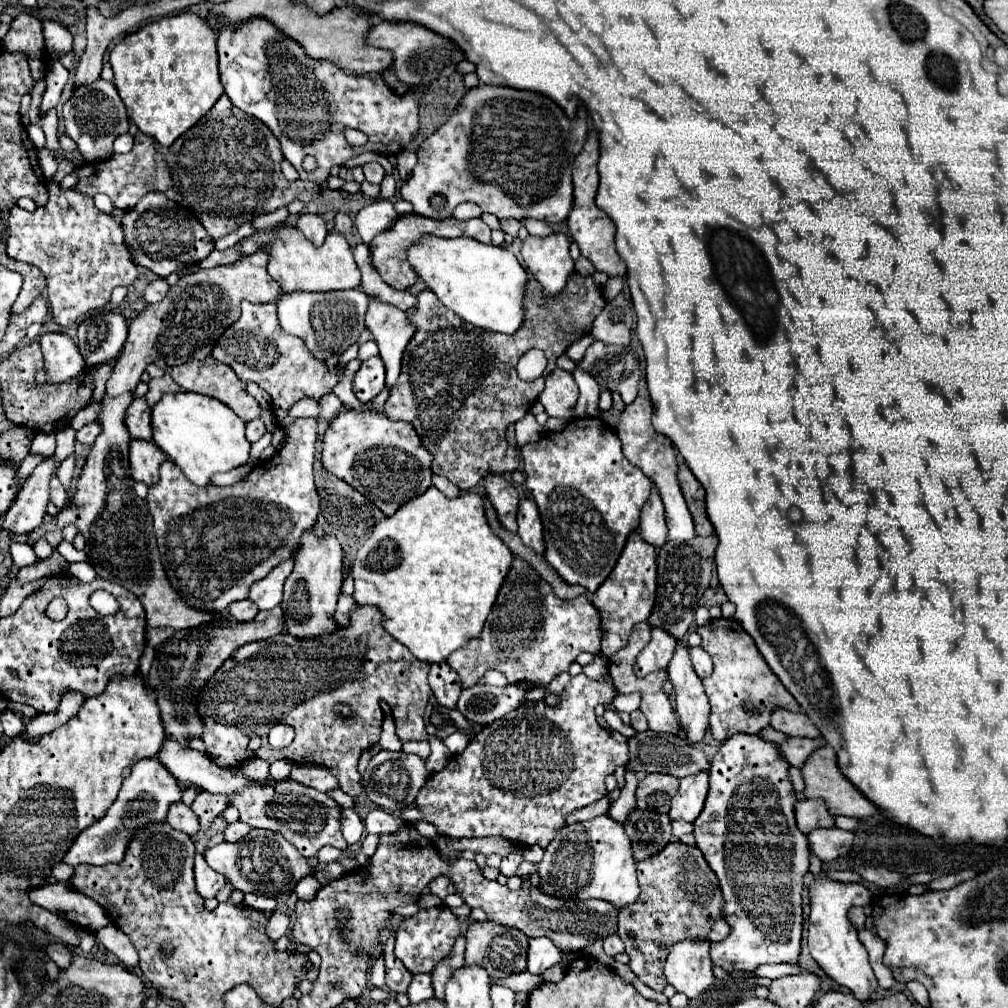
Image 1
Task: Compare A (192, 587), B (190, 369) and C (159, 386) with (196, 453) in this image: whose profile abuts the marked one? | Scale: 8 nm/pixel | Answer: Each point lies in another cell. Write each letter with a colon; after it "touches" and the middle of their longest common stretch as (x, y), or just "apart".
A: touches (185, 475)
B: touches (217, 400)
C: touches (167, 393)

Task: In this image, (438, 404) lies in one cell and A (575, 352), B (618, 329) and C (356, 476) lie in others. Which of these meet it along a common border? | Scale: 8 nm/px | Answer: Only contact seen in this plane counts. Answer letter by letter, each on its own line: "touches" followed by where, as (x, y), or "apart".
A: touches (577, 341)
B: touches (595, 317)
C: touches (417, 436)

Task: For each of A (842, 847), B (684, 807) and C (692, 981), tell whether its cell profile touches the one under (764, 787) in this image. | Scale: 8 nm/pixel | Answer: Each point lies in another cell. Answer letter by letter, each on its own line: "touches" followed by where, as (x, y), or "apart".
A: touches (808, 843)
B: touches (706, 797)
C: touches (709, 954)

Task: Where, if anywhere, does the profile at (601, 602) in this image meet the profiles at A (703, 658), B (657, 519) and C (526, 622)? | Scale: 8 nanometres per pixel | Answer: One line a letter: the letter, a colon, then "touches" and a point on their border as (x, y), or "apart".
A: apart
B: touches (646, 541)
C: touches (601, 621)

